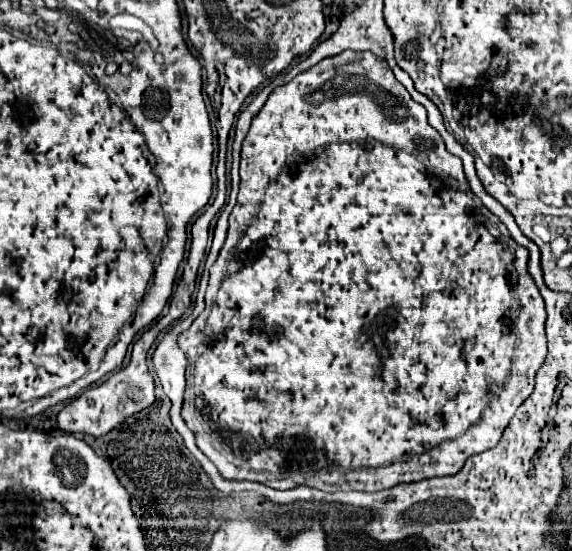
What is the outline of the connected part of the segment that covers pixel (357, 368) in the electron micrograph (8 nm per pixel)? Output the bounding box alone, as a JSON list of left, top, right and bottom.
[185,51,547,493]

